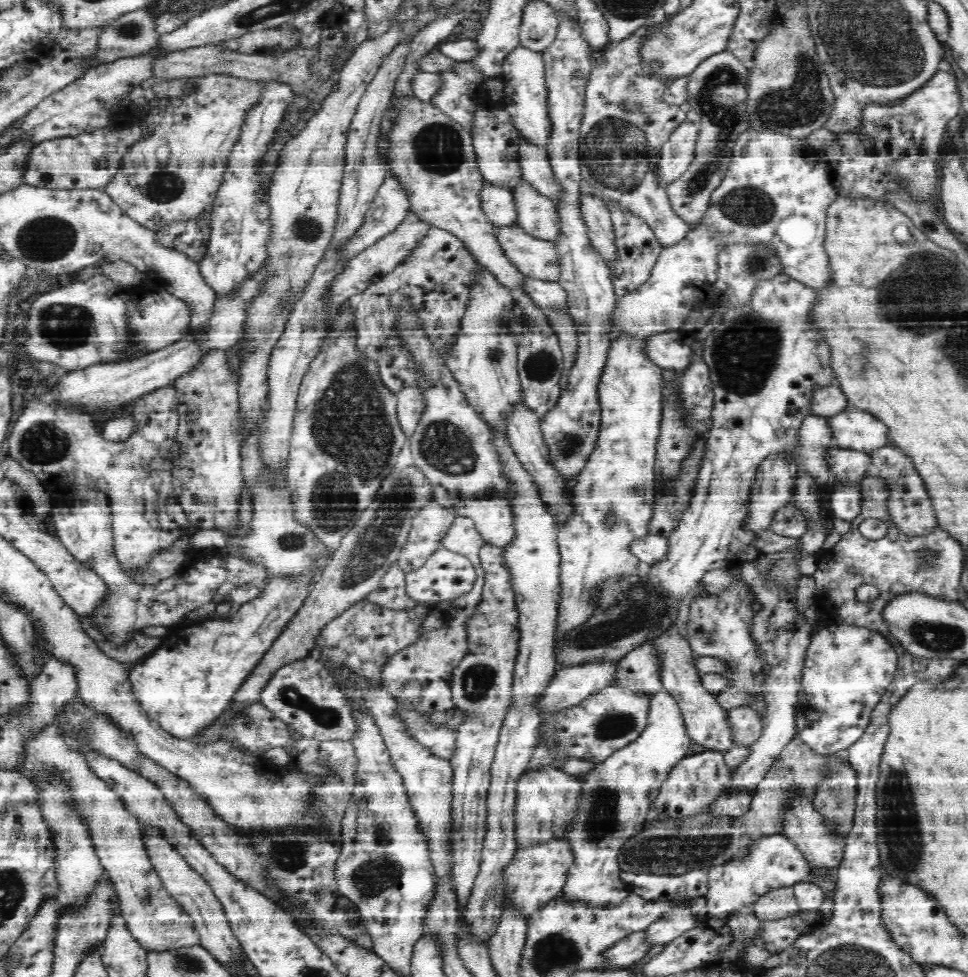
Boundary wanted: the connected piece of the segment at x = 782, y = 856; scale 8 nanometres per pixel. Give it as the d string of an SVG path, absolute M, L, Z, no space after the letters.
M786 835L767 836L753 846L745 861L728 863L707 870L707 895L704 897L707 901L707 914L714 918L727 917L732 908L754 906L756 900L766 892L782 887L794 887L805 882L812 872L813 866L805 854Z

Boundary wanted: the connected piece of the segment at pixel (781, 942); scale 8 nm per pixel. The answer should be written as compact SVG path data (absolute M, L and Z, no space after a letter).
M819 909L814 911L799 911L792 913L786 918L763 923L764 940L767 942L766 949L772 953L784 950L787 946L794 944L800 937L809 936L832 925L832 916L823 916Z

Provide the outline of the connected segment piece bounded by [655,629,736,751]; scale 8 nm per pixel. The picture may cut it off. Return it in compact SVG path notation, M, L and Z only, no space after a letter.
M668 629L657 637L658 650L663 650L662 682L666 690L679 702L689 736L698 745L711 750L728 751L734 747L732 723L729 719L729 709L724 708L717 700L716 693L710 692L703 685L703 674L696 666L694 655L689 641L675 633L668 634Z

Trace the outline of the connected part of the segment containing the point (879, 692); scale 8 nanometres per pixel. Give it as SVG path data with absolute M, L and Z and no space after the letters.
M834 625L819 626L807 650L803 670L803 691L806 703L802 713L806 724L799 737L814 751L845 753L845 751L869 728L874 709L882 700L886 687L894 680L899 665L899 655L889 639L865 626Z

